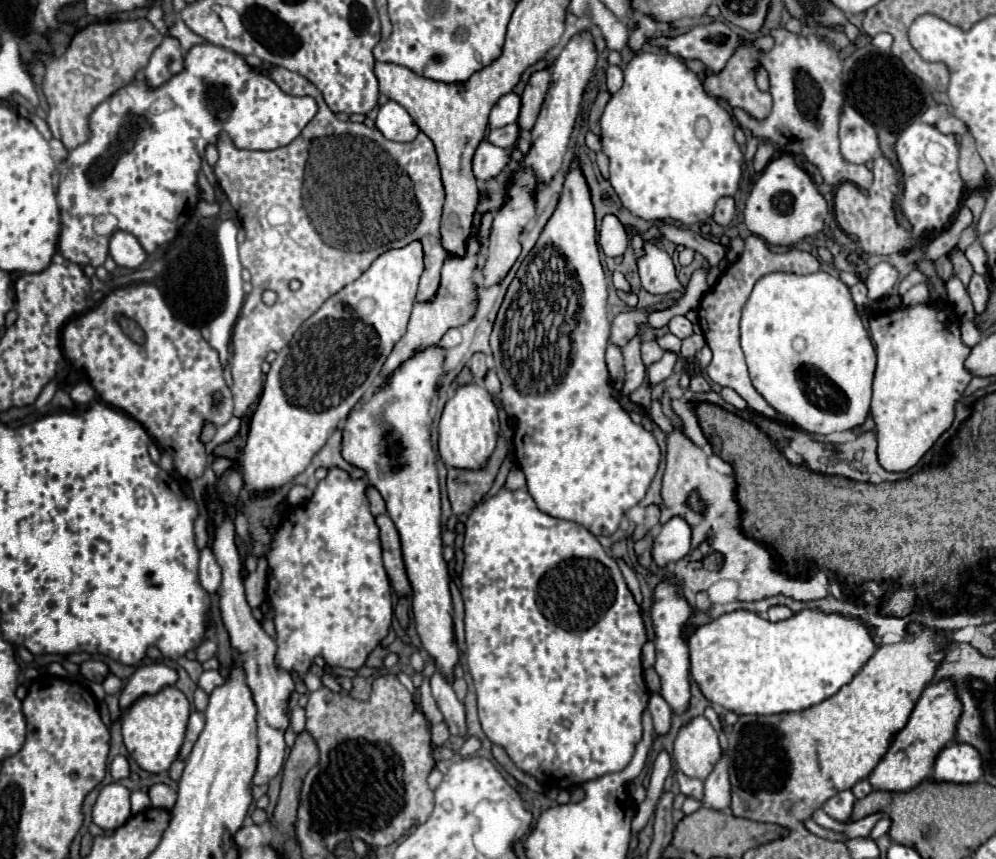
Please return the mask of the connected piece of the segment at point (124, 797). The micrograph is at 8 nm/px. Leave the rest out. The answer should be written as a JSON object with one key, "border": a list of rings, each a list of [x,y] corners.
{"border":[[[110,783],[102,787],[96,805],[92,809],[92,819],[102,829],[118,829],[130,817],[130,791],[120,783]]]}

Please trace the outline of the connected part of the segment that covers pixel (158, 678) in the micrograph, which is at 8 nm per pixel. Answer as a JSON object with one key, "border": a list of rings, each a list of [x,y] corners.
{"border":[[[150,663],[136,669],[136,673],[128,679],[126,687],[120,695],[120,707],[128,709],[140,695],[158,693],[166,685],[174,685],[178,681],[176,669],[164,663]]]}

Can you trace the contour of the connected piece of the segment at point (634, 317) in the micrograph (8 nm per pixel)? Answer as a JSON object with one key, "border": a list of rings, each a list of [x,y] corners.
{"border":[[[636,309],[636,311],[616,315],[610,325],[610,343],[616,347],[624,347],[636,335],[638,325],[646,323],[648,311],[650,309]]]}

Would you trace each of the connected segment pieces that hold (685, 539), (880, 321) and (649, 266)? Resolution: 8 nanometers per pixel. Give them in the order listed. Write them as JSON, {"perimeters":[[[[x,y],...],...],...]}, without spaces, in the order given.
{"perimeters":[[[[672,517],[664,527],[662,535],[654,539],[652,559],[658,567],[666,567],[668,563],[676,563],[686,557],[690,551],[690,527],[684,519]]],[[[928,305],[916,307],[902,307],[892,313],[870,317],[870,333],[878,355],[878,367],[874,375],[874,395],[870,415],[876,423],[876,437],[878,437],[878,461],[886,471],[904,473],[920,463],[922,455],[926,455],[934,443],[948,431],[954,423],[954,405],[962,397],[966,385],[970,383],[970,373],[964,369],[964,361],[968,357],[968,347],[960,341],[960,325],[958,319],[952,315],[948,317],[946,311],[932,309]]],[[[648,241],[644,243],[644,249],[646,249],[646,255],[638,259],[642,287],[652,295],[666,295],[670,291],[676,291],[680,287],[680,281],[676,277],[672,257],[664,249]]]]}

